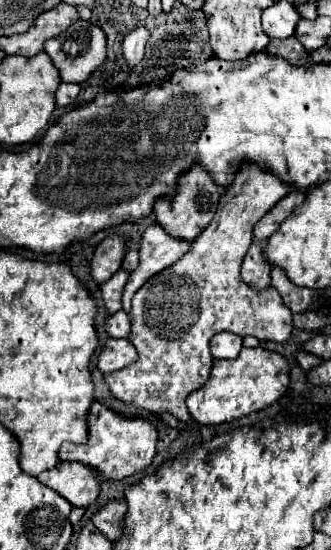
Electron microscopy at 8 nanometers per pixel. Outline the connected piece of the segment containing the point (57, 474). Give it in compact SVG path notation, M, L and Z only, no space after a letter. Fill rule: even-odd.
M59 462L55 468L37 476L43 484L49 484L73 506L87 508L93 504L101 492L101 478L95 468L85 468L83 464Z

